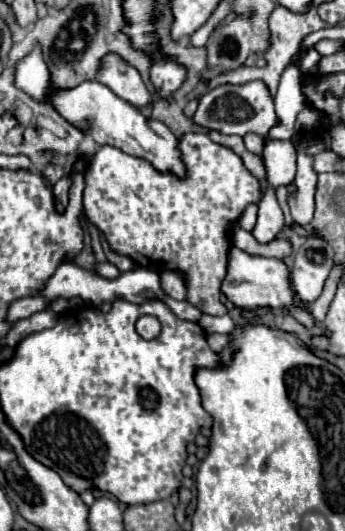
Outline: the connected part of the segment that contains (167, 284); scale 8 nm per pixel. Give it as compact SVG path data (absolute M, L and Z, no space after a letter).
M165 270L160 274L160 286L164 290L164 294L176 298L176 300L184 300L186 298L186 286L184 280L173 271Z

